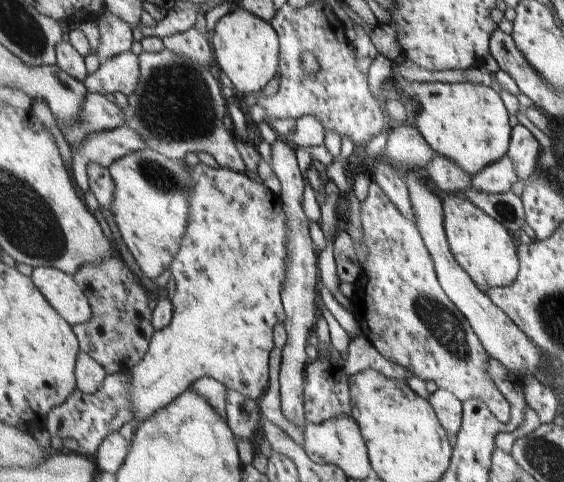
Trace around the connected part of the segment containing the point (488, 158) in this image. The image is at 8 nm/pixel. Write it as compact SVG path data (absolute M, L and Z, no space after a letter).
M395 75L398 90L420 104L415 125L437 153L458 162L475 176L486 166L504 158L512 139L511 118L497 90L483 84L444 83L441 81L409 82Z

